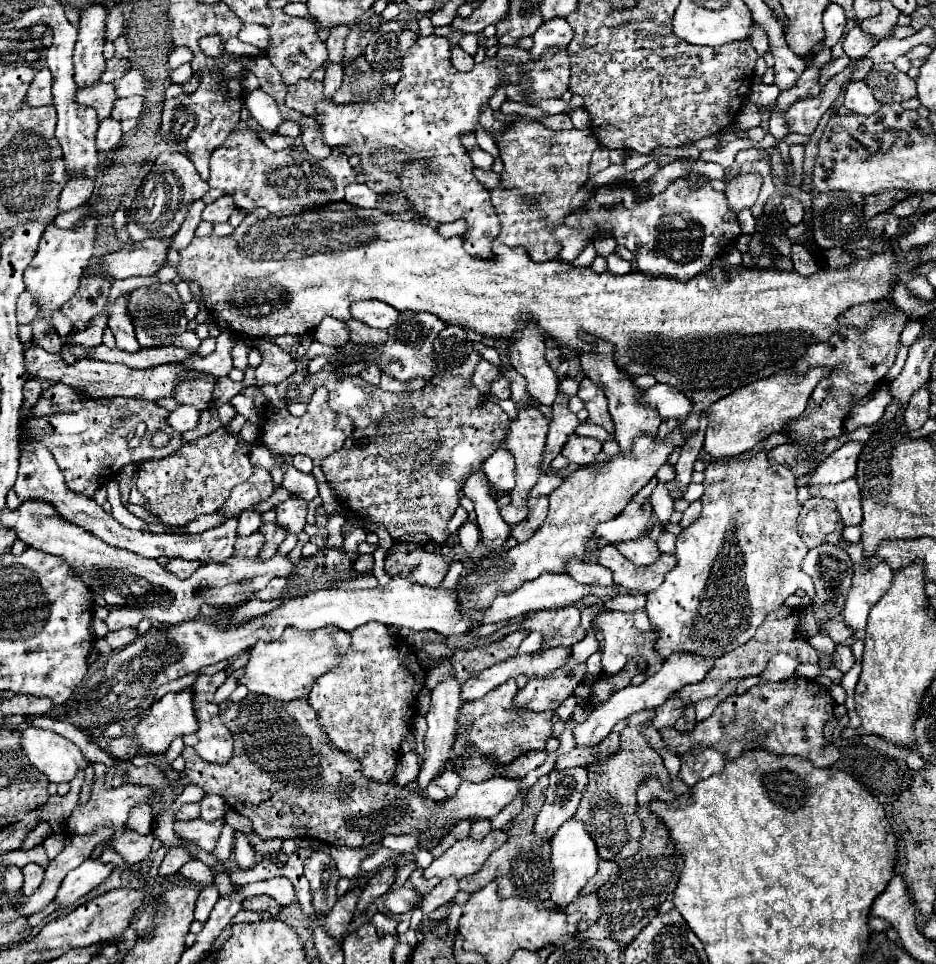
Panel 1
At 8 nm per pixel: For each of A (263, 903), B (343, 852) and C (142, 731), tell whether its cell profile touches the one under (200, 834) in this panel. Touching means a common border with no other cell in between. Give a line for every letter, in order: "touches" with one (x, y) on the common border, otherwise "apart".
A: apart
B: apart
C: apart

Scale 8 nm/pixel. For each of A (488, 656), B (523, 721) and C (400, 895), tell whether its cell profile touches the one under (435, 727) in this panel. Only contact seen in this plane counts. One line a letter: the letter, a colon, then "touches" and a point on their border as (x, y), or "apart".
A: touches (444, 677)
B: touches (453, 736)
C: apart

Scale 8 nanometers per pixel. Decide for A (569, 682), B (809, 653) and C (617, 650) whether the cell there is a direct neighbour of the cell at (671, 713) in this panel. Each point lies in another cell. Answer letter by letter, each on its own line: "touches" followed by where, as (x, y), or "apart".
A: apart
B: touches (680, 699)
C: apart

